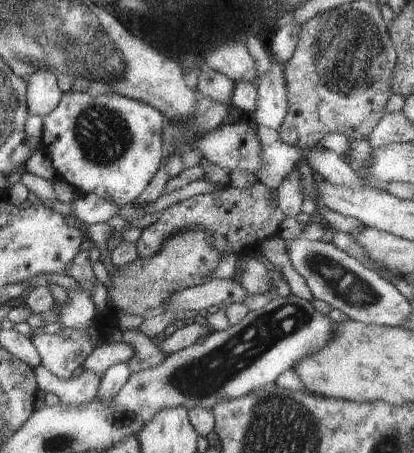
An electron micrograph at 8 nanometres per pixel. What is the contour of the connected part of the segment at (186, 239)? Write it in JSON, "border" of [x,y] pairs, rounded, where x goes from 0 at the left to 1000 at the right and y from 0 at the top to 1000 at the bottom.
{"border":[[[452,506],[452,510],[428,510],[418,514],[408,528],[399,528],[399,536],[389,536],[389,550],[374,558],[374,563],[333,565],[331,572],[312,578],[302,589],[275,589],[275,600],[263,603],[268,629],[258,638],[258,682],[261,689],[251,693],[237,691],[229,706],[237,713],[229,722],[244,731],[244,740],[251,740],[251,753],[261,753],[261,728],[251,722],[280,720],[275,698],[278,687],[297,687],[307,693],[341,695],[345,704],[360,704],[377,695],[389,695],[403,682],[399,673],[408,669],[413,651],[432,647],[432,642],[447,642],[457,634],[471,634],[488,627],[490,616],[500,607],[514,607],[514,594],[524,594],[529,576],[534,576],[534,554],[524,554],[524,545],[514,545],[514,536],[505,536],[505,519],[500,510],[490,506]]]}

